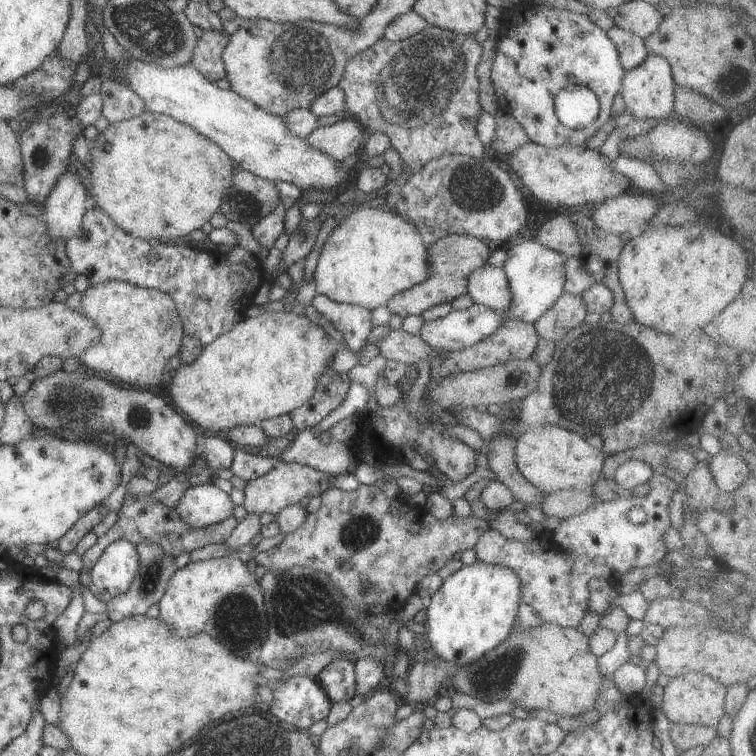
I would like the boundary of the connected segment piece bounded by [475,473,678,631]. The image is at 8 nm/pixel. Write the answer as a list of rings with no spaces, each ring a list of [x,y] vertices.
[[[654,473],[648,484],[650,491],[646,496],[620,496],[617,500],[610,502],[595,502],[581,514],[562,520],[562,524],[553,531],[554,548],[550,546],[550,552],[548,552],[548,540],[542,542],[536,537],[531,541],[510,539],[498,530],[488,528],[476,544],[476,561],[508,568],[520,580],[521,602],[517,611],[516,627],[522,631],[532,631],[551,623],[563,628],[576,629],[590,610],[588,582],[592,578],[600,577],[600,574],[618,574],[618,581],[620,581],[622,574],[634,568],[658,566],[662,562],[668,553],[663,537],[672,524],[670,503],[678,486],[663,473]]]

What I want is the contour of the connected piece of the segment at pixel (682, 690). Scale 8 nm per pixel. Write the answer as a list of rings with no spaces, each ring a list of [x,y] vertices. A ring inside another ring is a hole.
[[[690,671],[670,680],[668,686],[664,688],[660,710],[665,718],[673,724],[716,727],[725,714],[726,694],[727,686],[721,684],[720,681],[704,673]]]

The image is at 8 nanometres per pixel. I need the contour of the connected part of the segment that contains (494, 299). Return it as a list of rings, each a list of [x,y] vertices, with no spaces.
[[[488,263],[475,269],[467,279],[467,294],[475,303],[504,311],[509,307],[508,278],[503,268],[494,268]]]

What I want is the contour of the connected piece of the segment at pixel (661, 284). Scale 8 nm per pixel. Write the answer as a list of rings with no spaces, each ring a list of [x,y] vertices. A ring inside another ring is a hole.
[[[691,222],[677,227],[659,225],[636,233],[624,244],[618,263],[619,282],[634,322],[676,336],[676,339],[686,339],[696,328],[710,324],[732,300],[736,300],[748,278],[748,256],[738,242],[719,231]]]

